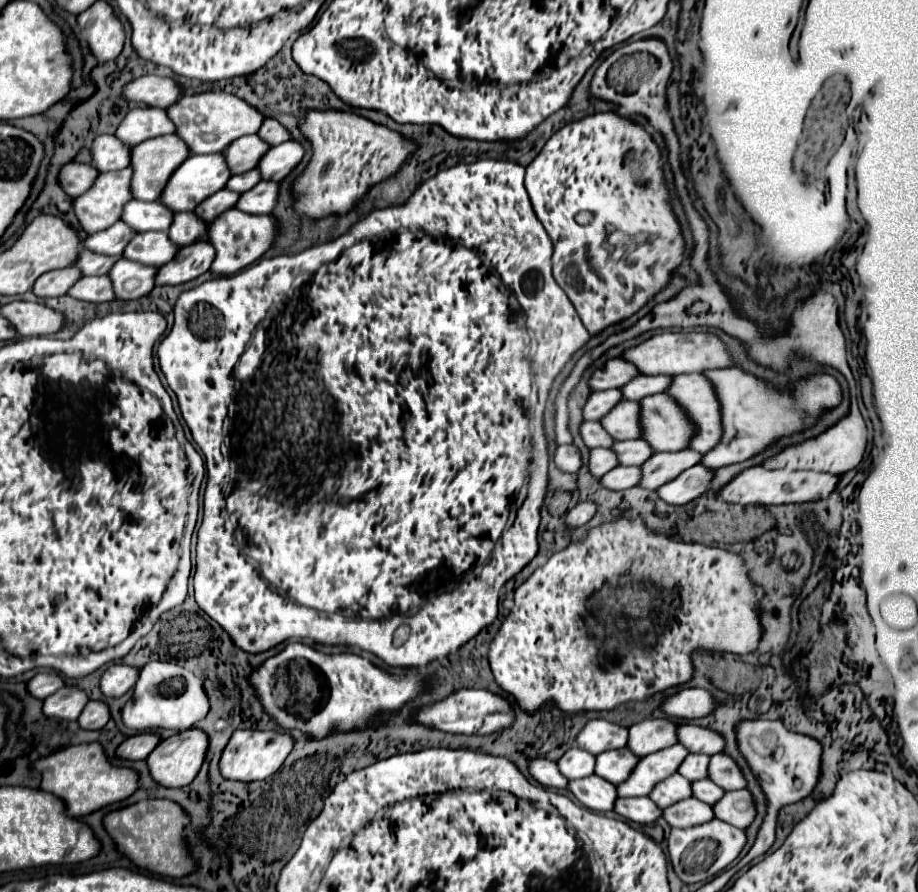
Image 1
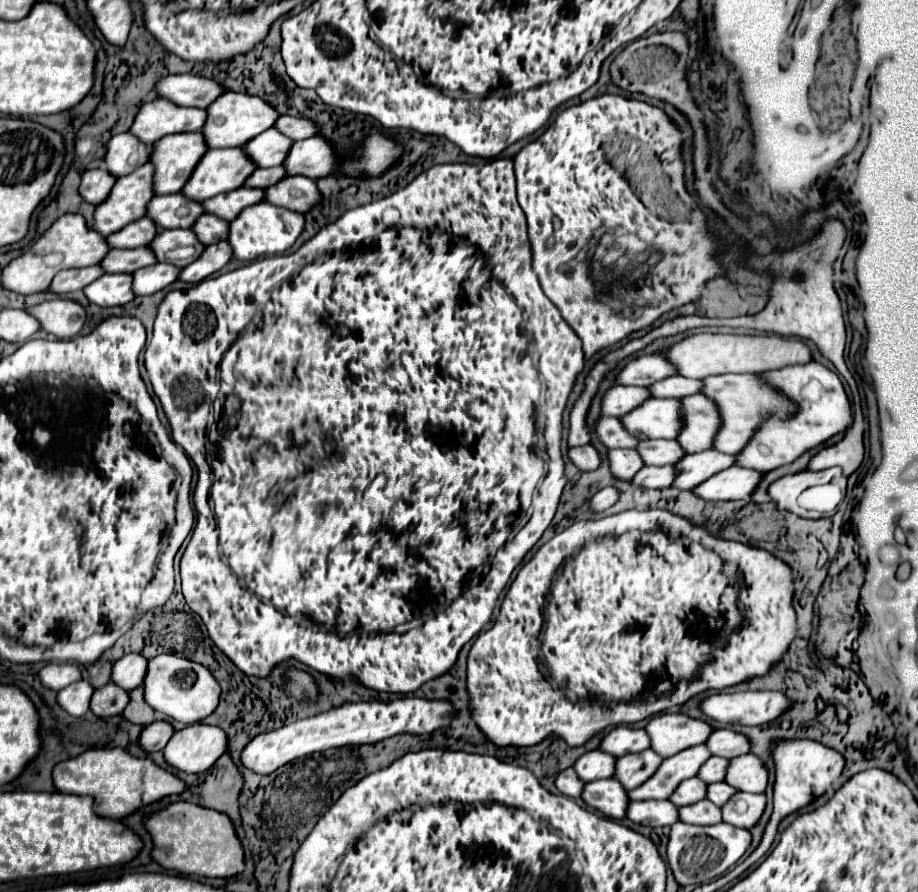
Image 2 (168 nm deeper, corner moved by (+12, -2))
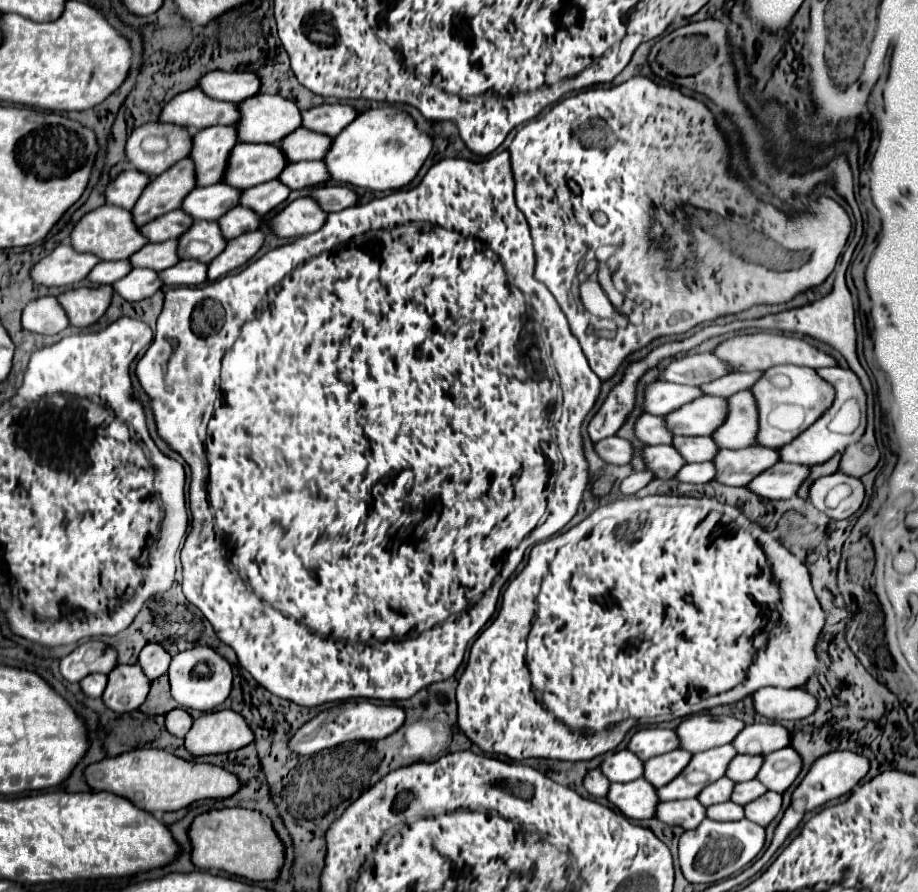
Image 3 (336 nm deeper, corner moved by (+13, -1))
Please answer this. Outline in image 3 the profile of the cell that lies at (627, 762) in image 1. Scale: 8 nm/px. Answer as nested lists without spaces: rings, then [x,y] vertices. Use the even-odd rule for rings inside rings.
[[[672,750],[654,758],[648,758],[644,762],[644,780],[648,780],[652,786],[662,786],[668,784],[690,760],[690,752],[682,750]]]

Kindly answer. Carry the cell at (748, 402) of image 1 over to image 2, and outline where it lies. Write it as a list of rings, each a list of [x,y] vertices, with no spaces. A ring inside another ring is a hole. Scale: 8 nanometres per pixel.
[[[811,361],[807,365],[793,365],[783,367],[779,371],[767,371],[767,377],[771,383],[775,383],[775,387],[783,389],[791,399],[799,403],[799,413],[785,421],[779,417],[769,417],[753,435],[749,445],[737,455],[737,465],[759,471],[771,471],[793,463],[805,451],[823,445],[833,435],[851,427],[851,403],[835,371]]]

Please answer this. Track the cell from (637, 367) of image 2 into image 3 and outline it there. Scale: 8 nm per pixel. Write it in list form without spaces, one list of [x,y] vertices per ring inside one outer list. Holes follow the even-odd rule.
[[[686,354],[682,358],[672,360],[662,372],[660,380],[698,386],[728,374],[728,368],[718,362],[714,354]]]

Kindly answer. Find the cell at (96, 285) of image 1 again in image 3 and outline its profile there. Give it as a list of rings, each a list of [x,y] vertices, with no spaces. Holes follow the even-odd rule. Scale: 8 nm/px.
[[[134,268],[124,278],[112,284],[114,294],[128,302],[138,302],[144,298],[150,298],[158,288],[162,288],[162,282],[158,280],[154,270],[148,268]]]

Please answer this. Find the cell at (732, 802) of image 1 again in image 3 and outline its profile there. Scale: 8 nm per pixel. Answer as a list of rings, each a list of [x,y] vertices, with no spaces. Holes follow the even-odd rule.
[[[766,792],[758,800],[744,804],[744,816],[760,826],[768,826],[780,812],[780,806],[782,806],[782,796],[776,792]]]

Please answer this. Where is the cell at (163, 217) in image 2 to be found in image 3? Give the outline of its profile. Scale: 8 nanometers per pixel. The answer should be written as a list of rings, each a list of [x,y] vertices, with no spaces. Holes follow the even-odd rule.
[[[212,184],[190,190],[180,204],[180,210],[192,220],[218,220],[224,212],[238,204],[240,190],[226,184]]]

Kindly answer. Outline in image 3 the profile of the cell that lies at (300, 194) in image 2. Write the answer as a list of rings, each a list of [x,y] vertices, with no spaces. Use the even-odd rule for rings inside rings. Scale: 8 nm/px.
[[[316,184],[316,186],[308,186],[306,188],[308,196],[312,200],[318,202],[318,206],[324,212],[338,212],[344,208],[350,208],[356,204],[358,196],[354,190],[344,188],[344,186],[326,186],[326,184]]]

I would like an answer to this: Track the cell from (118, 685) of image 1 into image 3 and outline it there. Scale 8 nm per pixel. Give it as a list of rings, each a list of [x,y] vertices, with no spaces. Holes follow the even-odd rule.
[[[146,644],[142,648],[142,652],[138,654],[136,664],[142,668],[142,672],[148,680],[154,680],[154,678],[166,674],[168,662],[170,662],[170,654],[160,644]]]

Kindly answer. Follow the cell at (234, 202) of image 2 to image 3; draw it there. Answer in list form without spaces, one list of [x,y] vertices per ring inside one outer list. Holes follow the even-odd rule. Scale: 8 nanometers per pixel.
[[[270,180],[270,182],[258,184],[258,186],[246,188],[240,194],[238,204],[264,216],[270,210],[274,210],[278,204],[282,204],[288,198],[288,194],[290,194],[290,188],[286,188],[280,180]]]

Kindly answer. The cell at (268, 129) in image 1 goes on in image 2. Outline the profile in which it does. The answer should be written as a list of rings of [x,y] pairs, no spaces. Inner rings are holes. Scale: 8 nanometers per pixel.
[[[283,115],[279,117],[279,121],[275,123],[277,129],[281,129],[287,137],[299,141],[299,139],[309,139],[313,135],[319,133],[319,125],[313,119],[305,119],[305,117],[291,117],[291,115]]]

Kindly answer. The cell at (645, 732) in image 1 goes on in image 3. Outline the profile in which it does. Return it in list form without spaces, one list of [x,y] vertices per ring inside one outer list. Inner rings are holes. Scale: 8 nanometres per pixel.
[[[694,714],[684,718],[674,728],[674,732],[678,738],[678,748],[694,754],[706,748],[728,744],[742,728],[744,728],[744,722],[732,716]]]

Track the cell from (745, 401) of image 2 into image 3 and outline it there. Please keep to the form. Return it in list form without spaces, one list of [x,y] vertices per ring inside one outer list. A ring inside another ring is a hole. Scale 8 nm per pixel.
[[[790,364],[764,370],[750,392],[756,400],[758,410],[758,434],[754,444],[764,448],[778,448],[794,440],[794,436],[804,432],[830,406],[830,400],[834,400],[834,390],[824,380],[818,380],[812,368]]]

